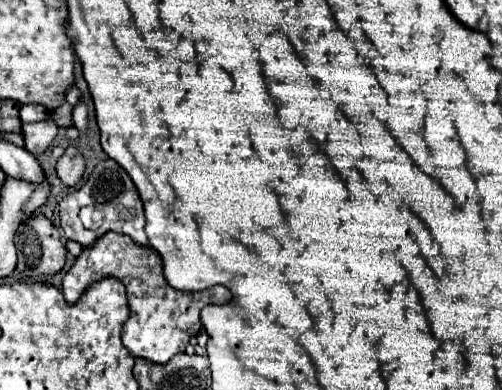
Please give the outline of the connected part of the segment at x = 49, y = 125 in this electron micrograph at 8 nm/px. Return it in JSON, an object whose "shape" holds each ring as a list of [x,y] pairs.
{"shape":[[[46,118],[40,122],[22,124],[22,132],[24,132],[24,140],[26,140],[24,148],[32,154],[42,154],[52,144],[52,140],[56,138],[58,126],[54,120]]]}

